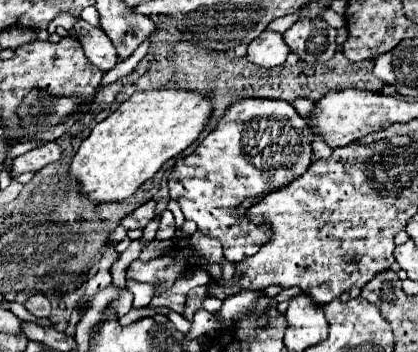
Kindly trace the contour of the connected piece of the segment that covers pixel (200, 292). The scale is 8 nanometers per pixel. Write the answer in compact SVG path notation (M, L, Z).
M196 287L188 293L188 299L186 299L186 309L184 309L184 317L188 321L192 321L192 315L196 309L202 307L202 301L208 297L208 293L204 291L204 287Z

